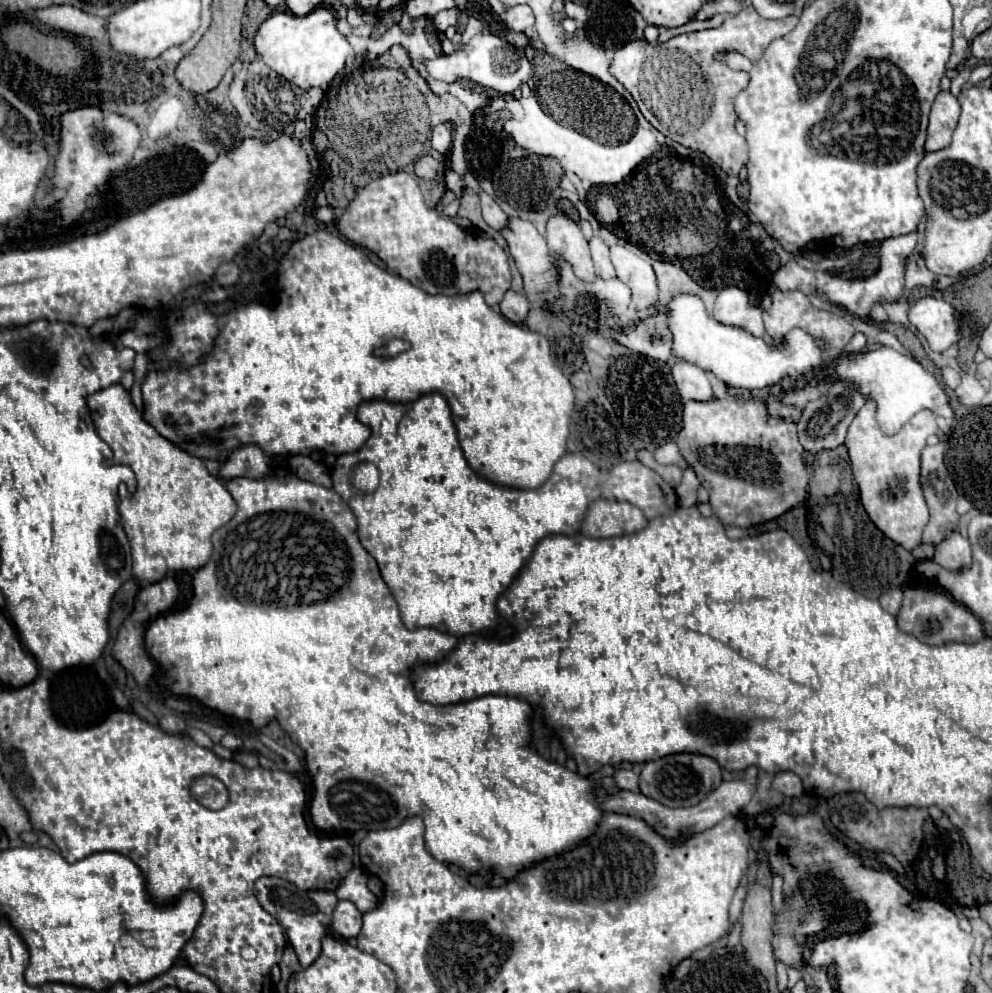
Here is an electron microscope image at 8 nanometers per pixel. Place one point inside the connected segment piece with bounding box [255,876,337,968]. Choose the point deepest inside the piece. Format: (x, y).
(305, 914)

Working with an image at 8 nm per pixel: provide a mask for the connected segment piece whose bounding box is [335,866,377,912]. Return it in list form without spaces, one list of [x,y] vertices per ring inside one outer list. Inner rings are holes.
[[[359,866],[345,876],[335,894],[339,898],[349,898],[351,902],[355,902],[361,912],[369,912],[377,906],[377,896],[367,888],[367,872]]]

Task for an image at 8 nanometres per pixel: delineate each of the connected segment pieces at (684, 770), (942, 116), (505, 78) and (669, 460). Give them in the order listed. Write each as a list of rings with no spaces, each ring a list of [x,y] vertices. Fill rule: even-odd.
[[[671,754],[659,760],[651,760],[643,764],[641,770],[641,792],[665,806],[671,808],[689,808],[701,802],[719,782],[721,768],[713,758],[701,754]]]
[[[939,92],[929,114],[925,150],[935,152],[951,144],[951,134],[959,120],[959,102],[951,92]]]
[[[489,32],[473,36],[467,44],[461,44],[451,54],[441,54],[433,60],[423,60],[423,64],[429,76],[435,80],[441,80],[447,84],[453,84],[457,80],[471,80],[485,88],[493,88],[499,94],[511,94],[515,88],[519,88],[519,84],[527,82],[533,74],[533,68],[521,50],[517,50],[509,42]]]
[[[667,442],[667,444],[659,446],[653,452],[653,456],[655,456],[655,460],[659,464],[677,464],[681,468],[687,468],[687,462],[685,462],[685,458],[681,458],[681,452],[679,452],[679,448],[677,448],[675,442]]]

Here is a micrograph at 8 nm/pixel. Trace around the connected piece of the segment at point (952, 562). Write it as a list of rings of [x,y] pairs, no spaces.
[[[953,530],[949,536],[945,536],[937,546],[933,560],[949,570],[959,570],[963,566],[971,564],[971,546],[969,540],[963,538],[957,530]]]

